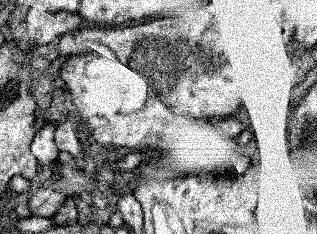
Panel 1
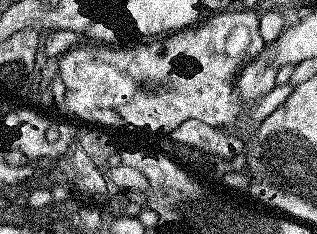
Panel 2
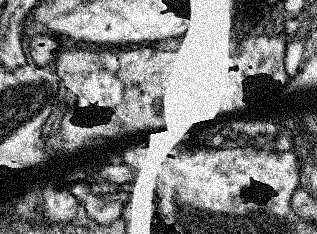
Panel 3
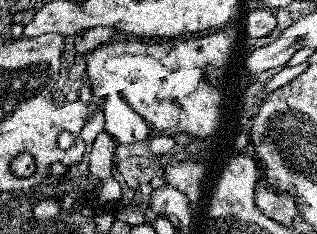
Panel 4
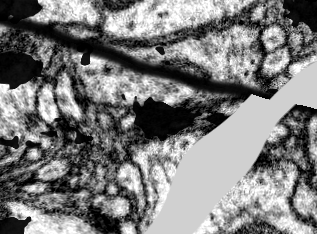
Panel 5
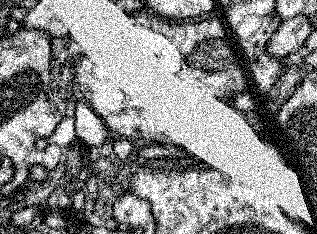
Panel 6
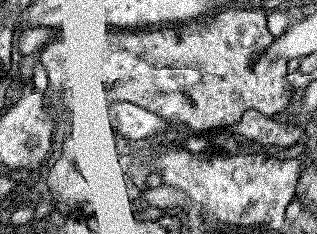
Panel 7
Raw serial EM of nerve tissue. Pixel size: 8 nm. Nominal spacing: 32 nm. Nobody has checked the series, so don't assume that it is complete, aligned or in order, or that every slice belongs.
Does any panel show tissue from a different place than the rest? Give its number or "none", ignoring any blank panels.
none

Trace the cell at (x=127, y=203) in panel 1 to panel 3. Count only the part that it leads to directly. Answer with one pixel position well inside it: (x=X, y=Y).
(x=117, y=175)

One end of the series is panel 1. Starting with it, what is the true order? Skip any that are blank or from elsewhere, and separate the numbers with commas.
1, 5, 6, 4, 2, 7, 3

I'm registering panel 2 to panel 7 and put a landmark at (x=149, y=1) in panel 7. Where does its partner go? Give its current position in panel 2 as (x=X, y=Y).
(x=138, y=13)

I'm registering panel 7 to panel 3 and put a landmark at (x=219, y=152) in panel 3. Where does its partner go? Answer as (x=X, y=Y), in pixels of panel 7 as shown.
(x=234, y=158)

